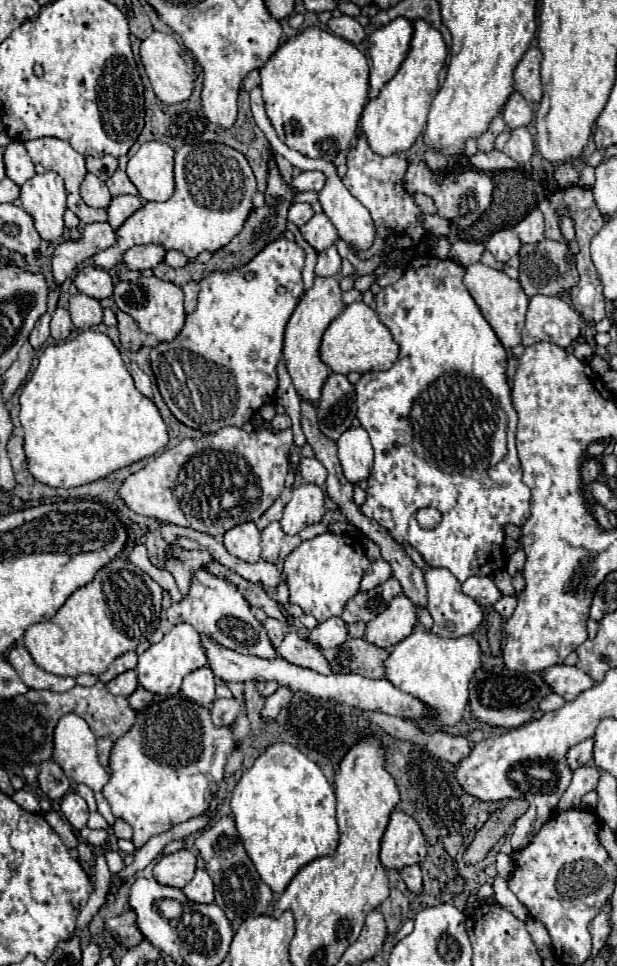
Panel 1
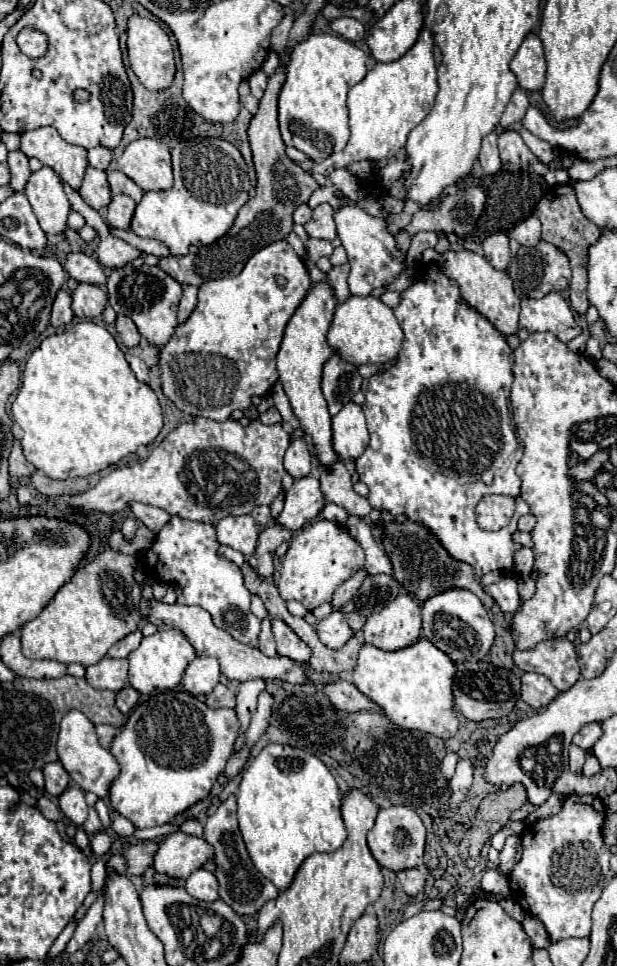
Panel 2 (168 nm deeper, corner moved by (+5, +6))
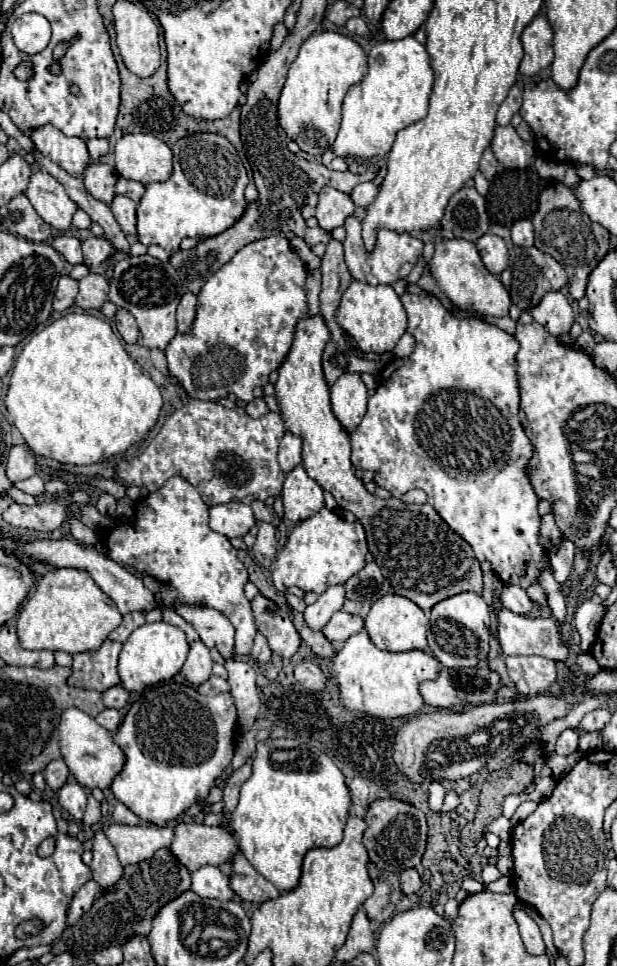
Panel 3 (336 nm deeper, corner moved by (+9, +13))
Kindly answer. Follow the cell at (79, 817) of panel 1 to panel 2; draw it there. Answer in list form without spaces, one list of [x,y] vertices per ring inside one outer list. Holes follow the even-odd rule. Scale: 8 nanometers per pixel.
[[[69,787],[59,795],[59,807],[65,813],[71,823],[81,825],[87,819],[87,803],[83,797],[83,789],[79,787]]]

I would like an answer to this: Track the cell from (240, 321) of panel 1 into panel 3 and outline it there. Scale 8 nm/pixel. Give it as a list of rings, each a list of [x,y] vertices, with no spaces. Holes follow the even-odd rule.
[[[273,234],[245,244],[237,254],[221,266],[197,294],[197,316],[193,328],[187,334],[177,334],[167,350],[169,372],[183,384],[189,398],[211,400],[235,394],[243,402],[253,400],[253,390],[269,382],[269,374],[285,360],[299,320],[307,318],[305,296],[307,268],[293,252],[289,240],[283,234]]]

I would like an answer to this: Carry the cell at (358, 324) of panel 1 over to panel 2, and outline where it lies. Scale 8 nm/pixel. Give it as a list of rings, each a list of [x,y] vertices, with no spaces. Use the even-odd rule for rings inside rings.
[[[349,297],[345,303],[339,303],[335,309],[333,323],[327,333],[327,343],[335,349],[341,359],[353,363],[353,365],[383,365],[397,357],[401,343],[403,343],[403,331],[393,315],[393,311],[383,305],[377,297]]]

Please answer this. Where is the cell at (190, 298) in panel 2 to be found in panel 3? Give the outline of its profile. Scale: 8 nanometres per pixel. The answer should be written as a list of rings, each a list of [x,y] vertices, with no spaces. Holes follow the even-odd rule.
[[[185,292],[179,306],[177,306],[177,330],[179,332],[189,332],[195,320],[195,308],[197,308],[197,296],[191,292]]]

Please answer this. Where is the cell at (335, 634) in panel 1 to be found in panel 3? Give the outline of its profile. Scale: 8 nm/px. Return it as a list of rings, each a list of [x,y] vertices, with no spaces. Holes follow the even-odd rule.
[[[339,610],[331,616],[331,620],[325,624],[321,632],[331,642],[345,642],[349,636],[361,632],[363,626],[365,626],[365,620],[361,616],[353,616],[353,614]]]

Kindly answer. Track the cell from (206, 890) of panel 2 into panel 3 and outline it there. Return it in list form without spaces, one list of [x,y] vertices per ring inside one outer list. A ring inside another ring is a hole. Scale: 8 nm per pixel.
[[[203,866],[191,874],[193,886],[191,890],[201,898],[215,900],[231,900],[235,892],[229,886],[229,876],[225,876],[217,866]]]

